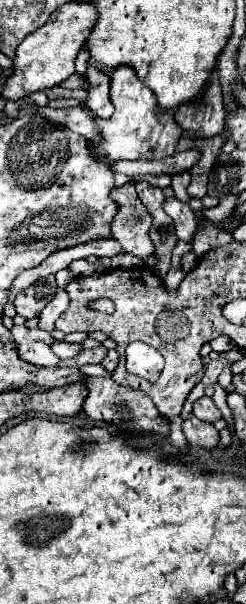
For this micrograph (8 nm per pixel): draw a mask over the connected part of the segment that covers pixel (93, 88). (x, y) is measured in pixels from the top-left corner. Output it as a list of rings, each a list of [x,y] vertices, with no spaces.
[[[88,65],[88,71],[86,71],[86,79],[88,79],[88,97],[84,101],[84,105],[96,115],[96,117],[102,117],[102,119],[108,119],[112,117],[114,109],[112,109],[112,103],[110,103],[110,77],[96,69],[94,65]]]

